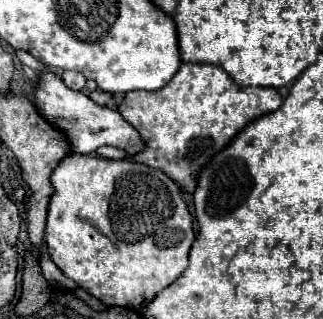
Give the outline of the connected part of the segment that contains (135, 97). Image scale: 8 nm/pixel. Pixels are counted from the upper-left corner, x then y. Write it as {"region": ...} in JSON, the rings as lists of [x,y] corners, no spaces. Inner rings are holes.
{"region":[[[181,63],[175,77],[157,91],[131,91],[125,95],[123,103],[117,107],[117,111],[123,115],[123,119],[137,129],[139,137],[143,139],[143,149],[133,155],[131,159],[137,163],[145,163],[149,167],[165,171],[185,193],[193,193],[197,187],[199,173],[211,163],[213,155],[223,151],[233,137],[247,127],[253,119],[277,111],[281,107],[283,99],[273,87],[243,87],[235,85],[233,79],[221,69],[213,65],[193,65],[193,63]]]}

